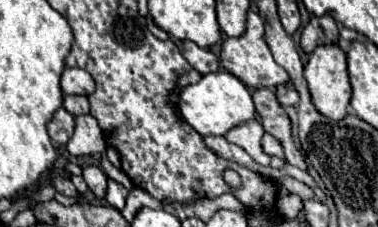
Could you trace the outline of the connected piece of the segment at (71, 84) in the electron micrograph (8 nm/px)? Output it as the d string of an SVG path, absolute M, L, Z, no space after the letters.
M65 68L61 74L61 90L65 94L91 94L95 90L95 82L87 70L81 68Z

